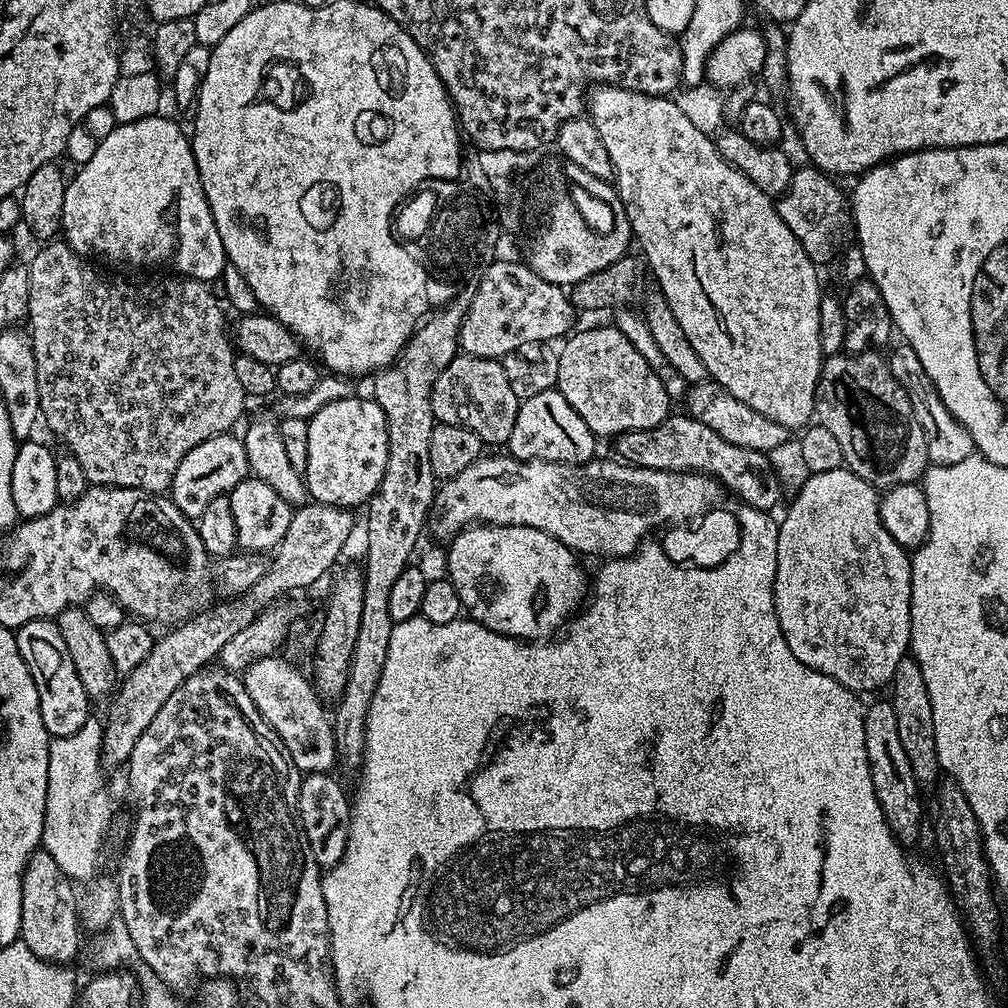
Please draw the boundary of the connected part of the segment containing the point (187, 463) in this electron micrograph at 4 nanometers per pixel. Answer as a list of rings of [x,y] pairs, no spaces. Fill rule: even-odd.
[[[221,434],[206,438],[206,442],[198,442],[182,462],[178,462],[178,470],[174,472],[170,499],[182,514],[195,522],[200,519],[202,510],[214,502],[214,498],[231,493],[233,488],[249,479],[248,458],[243,439],[236,434]]]

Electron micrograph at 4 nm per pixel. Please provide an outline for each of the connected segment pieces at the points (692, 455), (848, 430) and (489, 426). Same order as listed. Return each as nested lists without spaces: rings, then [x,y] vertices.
[[[670,414],[656,428],[650,430],[630,430],[615,437],[615,455],[625,464],[633,464],[646,470],[666,470],[667,472],[694,472],[713,477],[720,481],[725,489],[728,488],[740,499],[741,505],[761,510],[772,510],[772,507],[780,500],[782,485],[778,481],[774,466],[769,457],[763,452],[754,449],[743,449],[742,446],[726,441],[719,437],[714,430],[710,430],[705,423],[689,414],[676,416]]]
[[[869,350],[827,357],[820,366],[814,416],[842,446],[844,468],[873,488],[887,490],[899,484],[917,483],[930,465],[926,438],[918,418],[914,418],[910,398],[880,354]]]
[[[457,354],[450,366],[438,374],[438,382],[434,382],[432,413],[439,423],[474,430],[485,445],[504,446],[510,438],[510,430],[514,430],[520,401],[514,390],[510,390],[510,382],[506,382],[506,370],[500,360]]]

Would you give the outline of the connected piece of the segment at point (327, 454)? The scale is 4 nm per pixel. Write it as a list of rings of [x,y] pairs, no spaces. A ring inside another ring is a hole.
[[[353,394],[342,402],[330,402],[330,406],[322,406],[322,410],[318,410],[318,414],[308,421],[310,458],[306,458],[306,470],[302,475],[308,486],[308,495],[315,503],[356,510],[359,504],[360,507],[367,505],[378,490],[388,457],[386,414],[382,414],[382,406],[378,406],[375,399],[367,399],[363,400],[360,394]]]

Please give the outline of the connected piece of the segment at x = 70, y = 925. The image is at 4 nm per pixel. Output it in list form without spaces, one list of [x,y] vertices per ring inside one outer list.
[[[43,850],[33,852],[22,874],[22,918],[19,939],[30,946],[39,960],[71,965],[80,948],[81,909],[76,906],[73,881],[62,872],[54,858]]]

